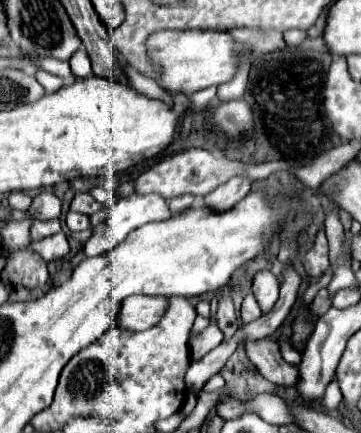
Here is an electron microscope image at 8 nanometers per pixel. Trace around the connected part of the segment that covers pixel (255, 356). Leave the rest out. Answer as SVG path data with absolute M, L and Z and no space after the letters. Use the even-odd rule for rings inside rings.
M266 337L258 341L246 341L246 357L252 365L262 373L264 379L272 381L274 385L296 385L298 369L294 365L288 365L282 355L276 339Z

